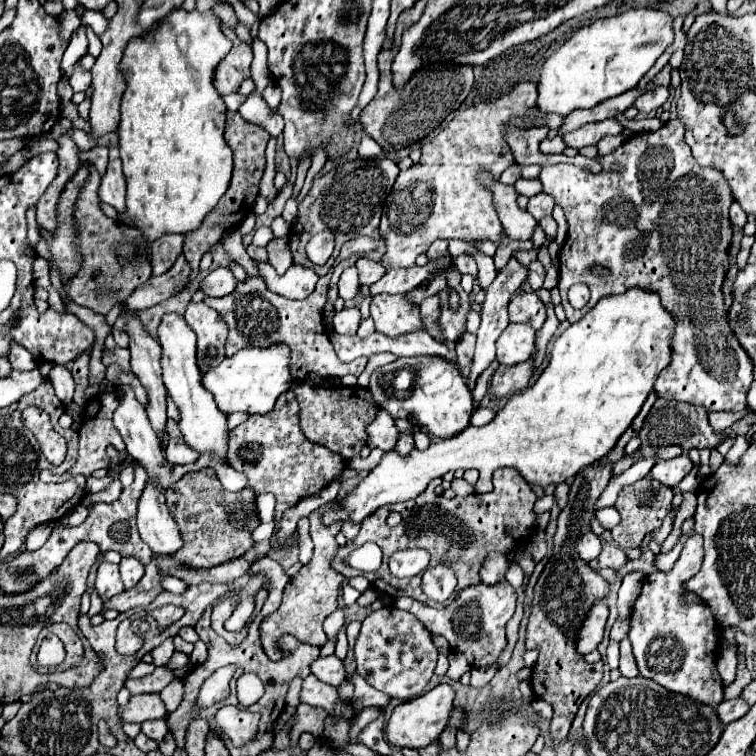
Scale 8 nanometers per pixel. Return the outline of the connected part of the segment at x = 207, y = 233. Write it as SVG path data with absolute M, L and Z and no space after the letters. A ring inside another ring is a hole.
M227 113L225 141L231 145L231 149L233 149L233 161L235 161L231 185L225 191L225 195L221 197L221 203L217 203L217 207L203 219L203 223L197 229L185 233L183 255L191 263L191 277L189 277L189 281L194 279L199 272L199 259L201 259L201 255L205 251L209 251L211 245L215 245L219 241L219 235L225 229L237 227L243 221L243 217L247 217L253 211L255 197L259 195L259 179L263 175L263 169L265 169L265 145L269 141L269 133L265 129L261 129L259 125L247 123L237 113Z

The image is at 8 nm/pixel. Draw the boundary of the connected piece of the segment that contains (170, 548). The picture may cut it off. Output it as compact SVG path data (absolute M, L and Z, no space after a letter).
M153 479L147 481L138 503L137 528L151 551L169 555L181 547L179 529L165 505L165 491Z

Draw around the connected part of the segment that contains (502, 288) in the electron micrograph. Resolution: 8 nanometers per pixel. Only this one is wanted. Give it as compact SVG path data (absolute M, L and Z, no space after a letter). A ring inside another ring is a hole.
M511 257L509 263L497 273L497 279L491 283L491 287L487 289L487 297L485 297L483 313L481 313L481 327L477 331L477 351L475 351L475 357L473 357L473 363L471 363L471 381L469 381L469 387L475 385L475 381L481 375L481 371L487 369L489 363L495 359L495 341L503 333L503 329L509 325L507 305L511 301L511 295L523 285L523 281L527 279L527 275L529 275L529 269L525 265L521 265L515 257Z

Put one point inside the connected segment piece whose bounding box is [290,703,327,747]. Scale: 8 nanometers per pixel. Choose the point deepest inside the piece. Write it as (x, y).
(308, 718)

